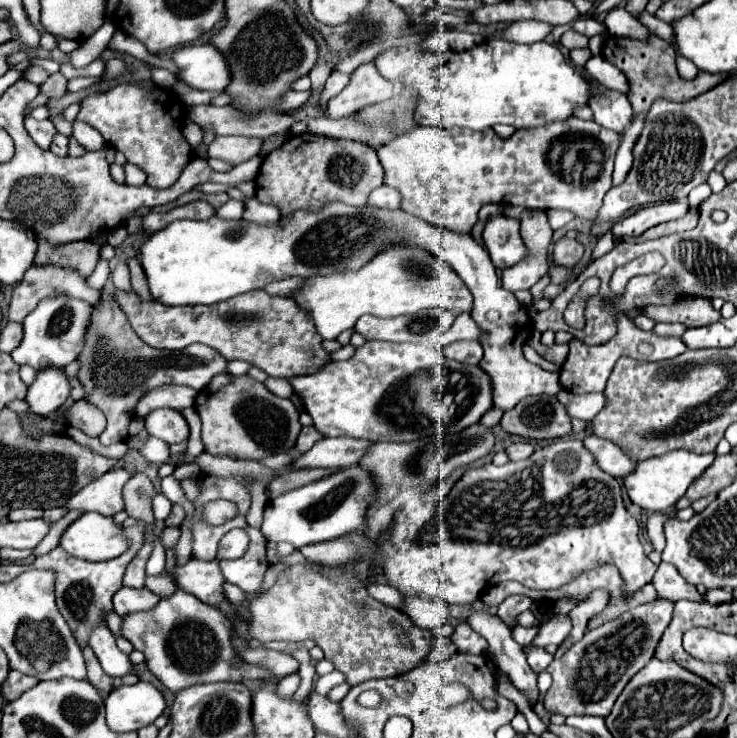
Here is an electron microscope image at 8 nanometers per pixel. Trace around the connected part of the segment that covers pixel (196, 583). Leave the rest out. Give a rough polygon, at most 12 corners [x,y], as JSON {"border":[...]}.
{"border":[[216,562],[176,568],[178,586],[206,604],[224,600]]}

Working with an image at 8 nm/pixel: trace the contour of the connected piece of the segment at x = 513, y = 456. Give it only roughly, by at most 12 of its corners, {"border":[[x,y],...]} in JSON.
{"border":[[528,442],[510,444],[506,454],[510,460],[524,460],[534,452]]}

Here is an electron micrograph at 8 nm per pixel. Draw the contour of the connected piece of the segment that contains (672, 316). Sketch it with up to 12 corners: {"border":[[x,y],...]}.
{"border":[[706,298],[642,308],[654,322],[708,326],[720,318]]}

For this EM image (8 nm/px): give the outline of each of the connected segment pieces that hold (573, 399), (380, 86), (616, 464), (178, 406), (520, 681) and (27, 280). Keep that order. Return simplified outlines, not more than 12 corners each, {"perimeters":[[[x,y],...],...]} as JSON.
{"perimeters":[[[558,392],[572,418],[590,422],[606,404],[604,394]],[[372,62],[352,72],[330,98],[330,118],[390,100],[392,84]],[[586,436],[584,446],[614,478],[628,476],[636,462],[614,442]],[[162,386],[140,398],[140,418],[154,408],[193,407],[196,390]],[[474,612],[468,624],[488,640],[488,656],[534,704],[538,676],[498,616]],[[32,266],[16,284],[8,322],[22,322],[46,296],[94,304],[92,290],[74,270]]]}

